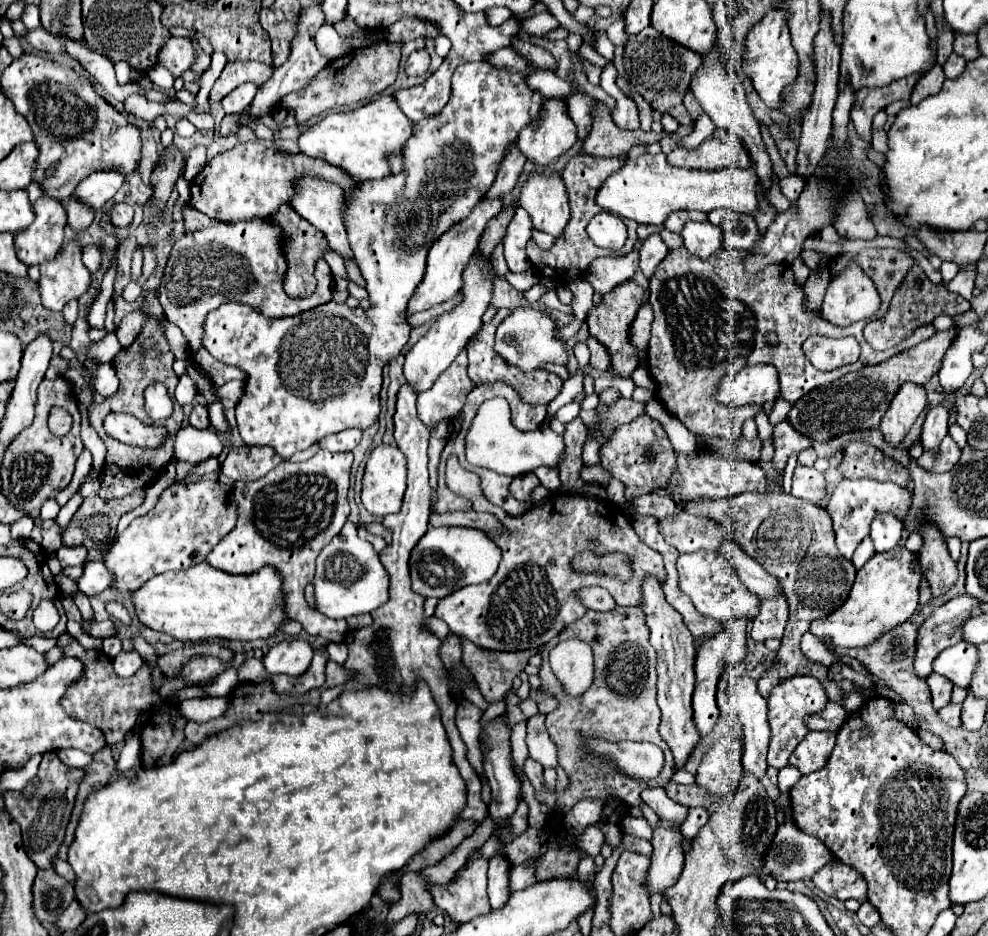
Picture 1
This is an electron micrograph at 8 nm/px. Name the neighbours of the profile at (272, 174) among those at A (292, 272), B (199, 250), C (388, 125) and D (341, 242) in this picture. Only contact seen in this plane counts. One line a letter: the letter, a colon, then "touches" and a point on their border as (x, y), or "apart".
A: touches (277, 208)
B: touches (242, 220)
C: touches (330, 164)
D: touches (330, 180)

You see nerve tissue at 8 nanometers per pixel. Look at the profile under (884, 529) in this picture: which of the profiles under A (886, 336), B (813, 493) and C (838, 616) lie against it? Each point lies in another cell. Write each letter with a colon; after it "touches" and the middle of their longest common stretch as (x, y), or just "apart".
A: apart
B: apart
C: touches (887, 550)

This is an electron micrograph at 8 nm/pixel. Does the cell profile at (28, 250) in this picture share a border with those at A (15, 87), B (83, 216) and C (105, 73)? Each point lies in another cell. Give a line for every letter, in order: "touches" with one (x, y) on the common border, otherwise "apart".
A: touches (53, 198)
B: touches (66, 214)
C: apart

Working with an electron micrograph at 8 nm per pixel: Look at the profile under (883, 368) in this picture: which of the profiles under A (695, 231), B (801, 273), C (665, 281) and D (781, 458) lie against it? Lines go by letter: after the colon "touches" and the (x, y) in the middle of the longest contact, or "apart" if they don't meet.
A: apart
B: apart
C: touches (866, 366)
D: touches (798, 431)

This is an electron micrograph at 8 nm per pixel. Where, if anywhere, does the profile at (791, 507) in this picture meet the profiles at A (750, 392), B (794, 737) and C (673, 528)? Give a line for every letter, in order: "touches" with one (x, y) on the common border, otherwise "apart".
A: apart
B: touches (784, 679)
C: touches (696, 515)

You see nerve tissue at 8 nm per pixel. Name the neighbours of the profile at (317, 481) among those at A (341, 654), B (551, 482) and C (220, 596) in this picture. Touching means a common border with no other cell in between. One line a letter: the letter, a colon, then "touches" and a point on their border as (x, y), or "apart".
A: touches (334, 641)
B: apart
C: touches (254, 574)

